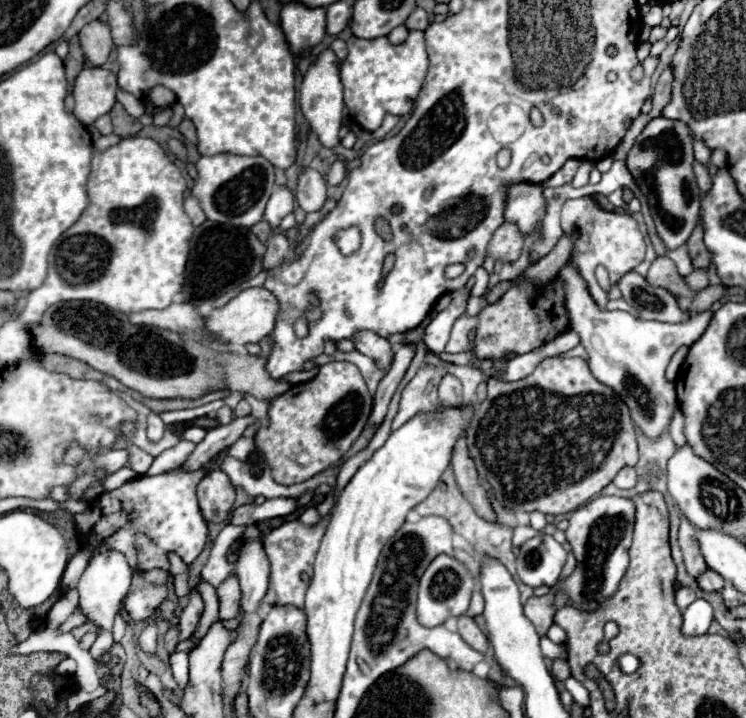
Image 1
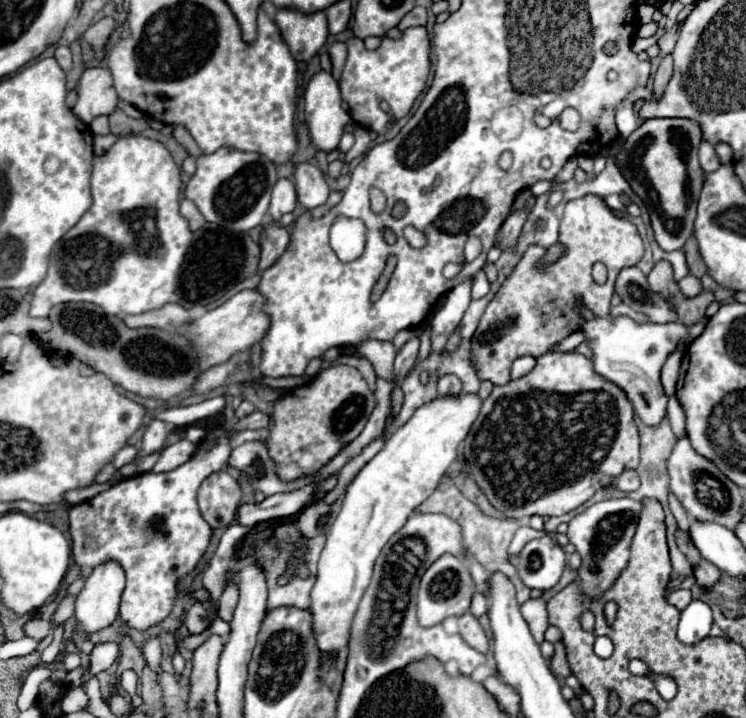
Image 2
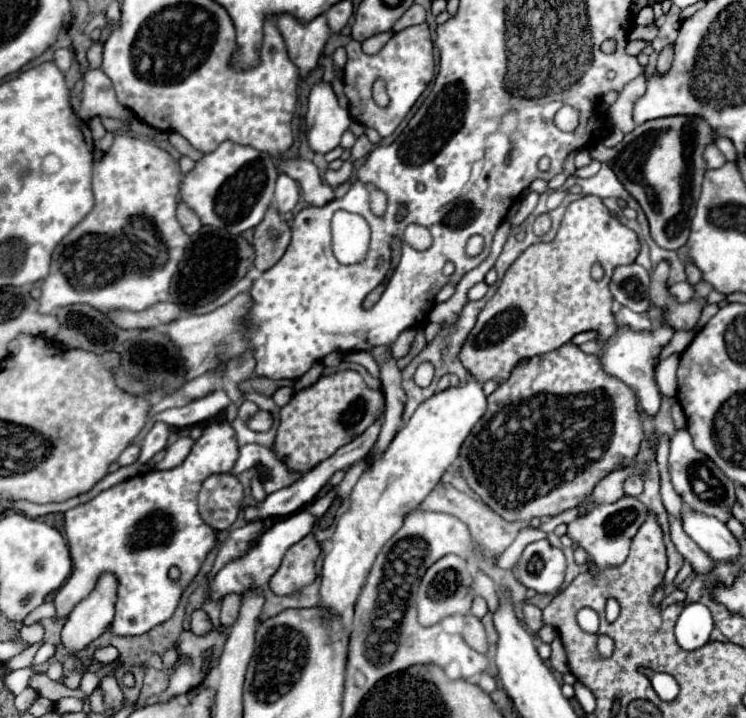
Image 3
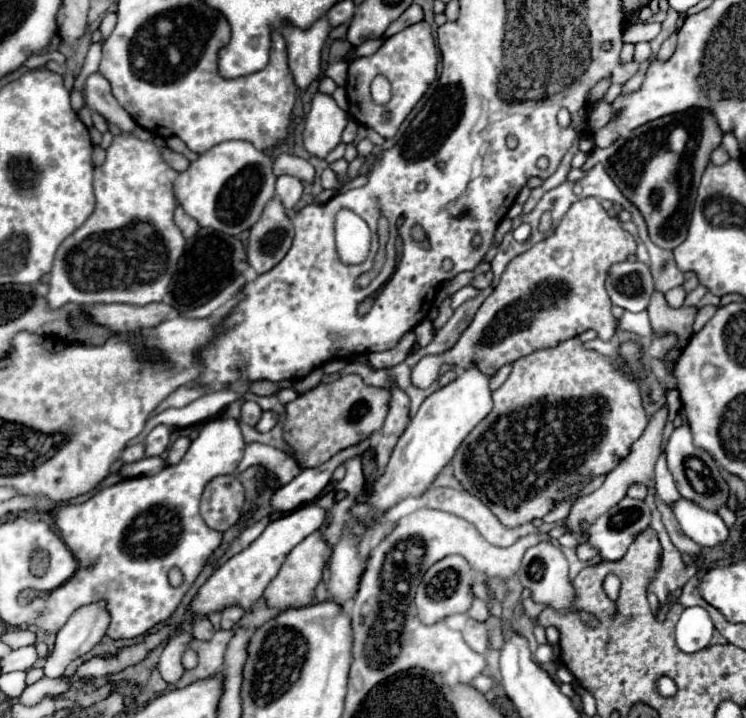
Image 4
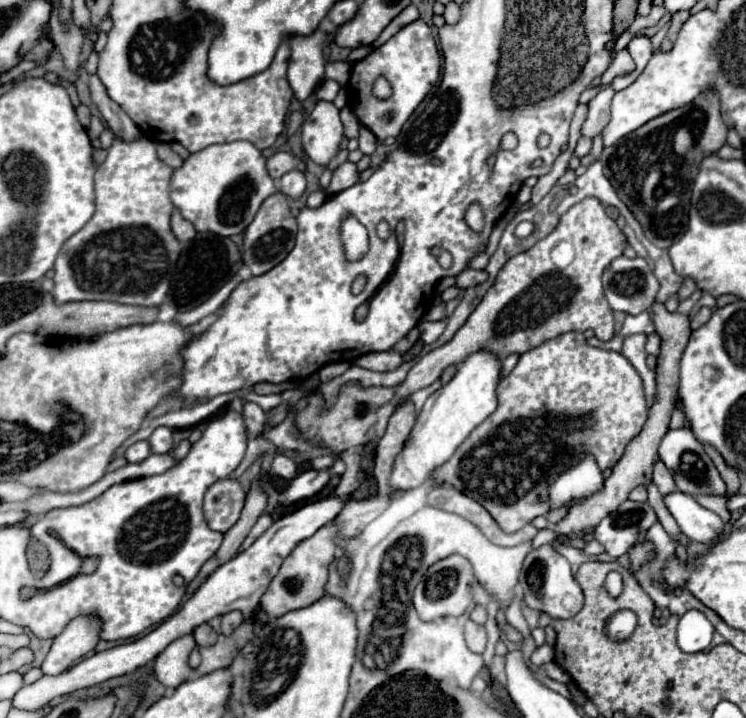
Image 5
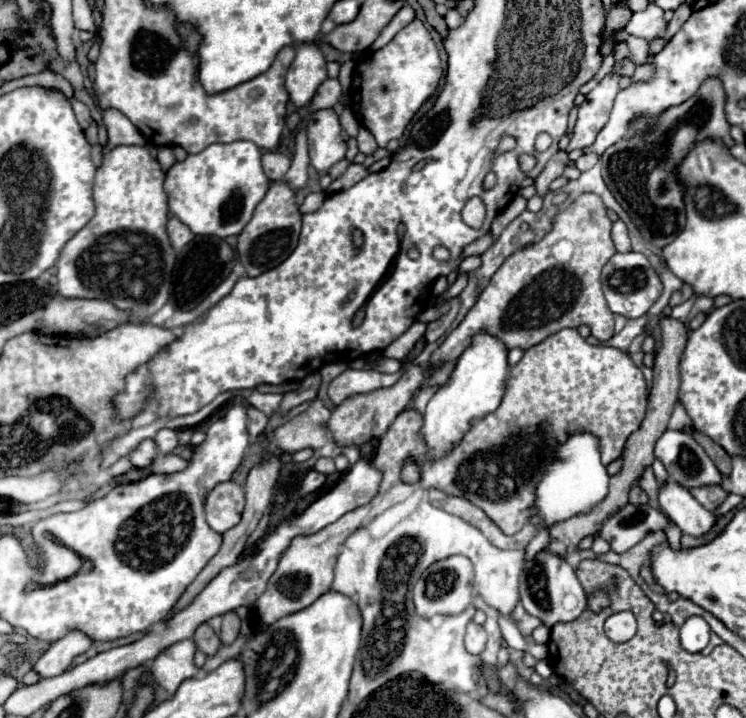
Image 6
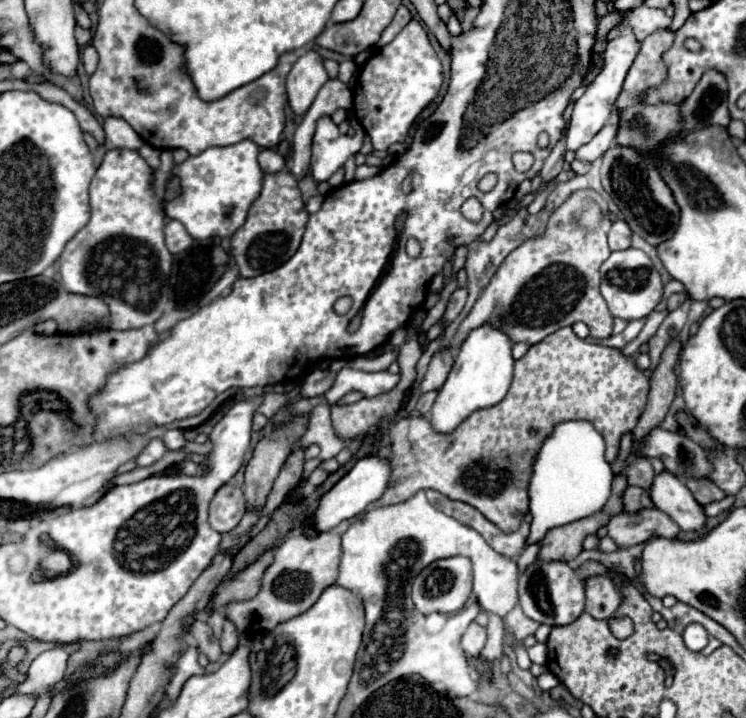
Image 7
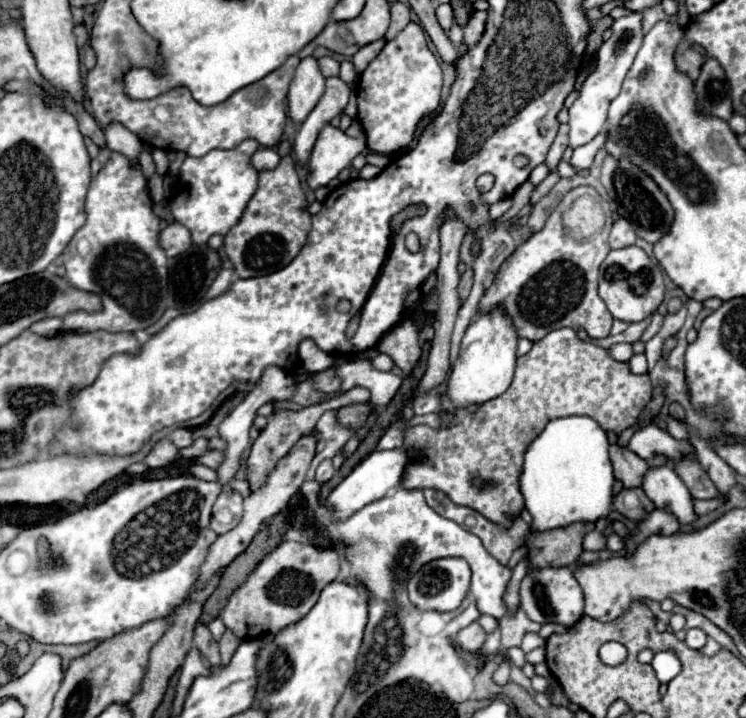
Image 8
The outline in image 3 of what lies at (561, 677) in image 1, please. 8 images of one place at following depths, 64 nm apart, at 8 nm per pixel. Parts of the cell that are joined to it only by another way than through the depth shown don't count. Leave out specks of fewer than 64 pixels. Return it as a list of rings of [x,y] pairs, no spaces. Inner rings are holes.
[[[554,638],[554,642],[550,644],[552,652],[549,659],[551,668],[560,672],[560,674],[568,674],[568,664],[566,664],[566,652],[564,646],[558,638]]]

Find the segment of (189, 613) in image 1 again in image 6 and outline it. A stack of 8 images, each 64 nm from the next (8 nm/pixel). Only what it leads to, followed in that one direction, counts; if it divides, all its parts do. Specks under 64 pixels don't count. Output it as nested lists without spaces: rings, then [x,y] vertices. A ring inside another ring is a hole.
[[[200,624],[200,628],[196,628],[194,642],[198,650],[202,650],[204,654],[214,654],[220,648],[220,638],[214,634],[214,630],[208,624]]]

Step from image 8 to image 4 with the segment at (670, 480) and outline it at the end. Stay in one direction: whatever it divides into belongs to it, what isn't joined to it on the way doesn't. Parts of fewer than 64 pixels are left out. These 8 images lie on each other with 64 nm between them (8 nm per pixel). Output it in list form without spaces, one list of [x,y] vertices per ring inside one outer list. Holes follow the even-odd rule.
[[[680,498],[672,506],[672,510],[680,522],[682,532],[690,536],[696,544],[714,548],[728,540],[728,528],[718,514],[704,512],[698,504],[692,504],[684,498]]]

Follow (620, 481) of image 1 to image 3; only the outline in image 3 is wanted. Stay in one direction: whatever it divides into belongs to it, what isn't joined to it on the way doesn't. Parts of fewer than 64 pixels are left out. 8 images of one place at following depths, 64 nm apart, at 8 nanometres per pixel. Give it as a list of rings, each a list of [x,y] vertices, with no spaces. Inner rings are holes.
[[[632,474],[624,480],[624,492],[628,496],[638,496],[642,492],[642,478],[638,474]]]

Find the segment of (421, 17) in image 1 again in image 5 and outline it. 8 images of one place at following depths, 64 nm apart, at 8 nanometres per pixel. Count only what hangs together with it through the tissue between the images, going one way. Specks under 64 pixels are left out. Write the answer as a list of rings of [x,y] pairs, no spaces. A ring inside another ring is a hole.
[[[410,4],[406,10],[402,10],[386,28],[384,28],[384,32],[378,36],[378,40],[372,44],[374,48],[380,48],[386,40],[390,40],[400,28],[404,28],[404,26],[408,26],[410,22],[414,22],[414,20],[418,20],[420,18],[420,12],[418,12],[418,8],[414,6],[414,4]]]

